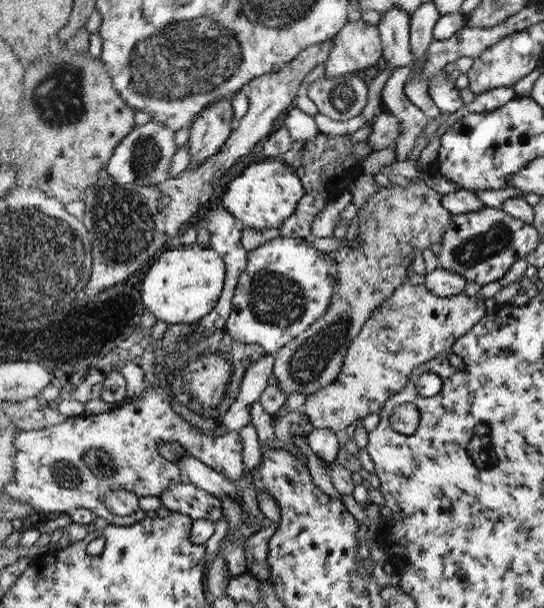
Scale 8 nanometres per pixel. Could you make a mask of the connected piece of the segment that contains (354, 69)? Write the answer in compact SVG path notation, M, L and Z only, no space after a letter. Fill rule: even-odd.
M361 17L348 19L344 27L332 38L332 49L325 61L325 75L341 76L359 73L384 58L384 44L381 41L380 29L366 23Z

